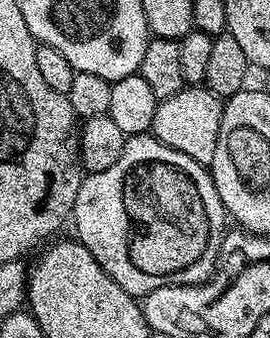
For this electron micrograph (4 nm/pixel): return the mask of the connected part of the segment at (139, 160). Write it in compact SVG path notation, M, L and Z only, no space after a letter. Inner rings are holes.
M130 135L126 138L125 151L120 155L120 159L116 159L116 163L112 163L112 167L99 173L86 173L83 176L80 191L76 195L72 225L78 228L77 240L81 241L84 247L88 247L88 251L92 251L96 263L100 263L100 267L104 267L104 271L110 278L116 283L120 283L120 287L124 287L124 291L128 291L136 299L141 299L146 294L156 291L156 287L201 285L203 281L208 280L214 274L214 268L218 262L220 243L228 229L228 214L222 206L222 200L216 191L214 179L210 176L207 166L196 163L196 159L188 159L188 155L184 155L184 151L176 151L172 147L160 143L153 135Z

